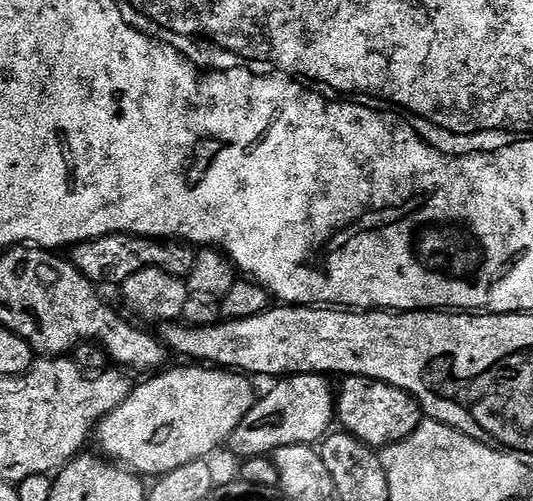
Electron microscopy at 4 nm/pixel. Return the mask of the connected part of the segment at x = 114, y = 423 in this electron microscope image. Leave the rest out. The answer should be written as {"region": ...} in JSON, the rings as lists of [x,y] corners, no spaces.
{"region":[[[188,366],[172,368],[153,375],[145,384],[137,383],[132,393],[115,410],[105,416],[98,425],[100,448],[107,459],[139,474],[141,477],[159,478],[178,466],[186,466],[191,460],[211,457],[211,452],[221,444],[227,445],[238,422],[246,418],[254,403],[253,381],[236,370],[219,366]]]}

